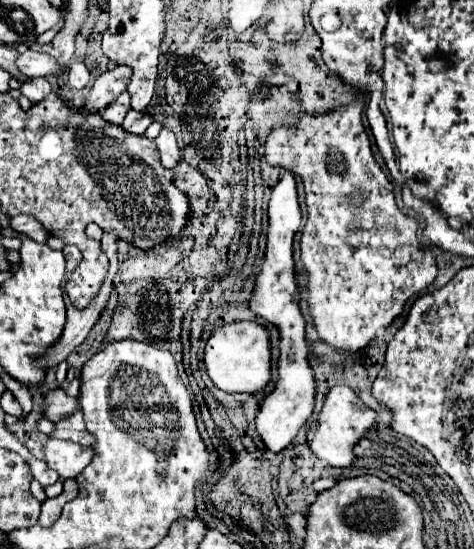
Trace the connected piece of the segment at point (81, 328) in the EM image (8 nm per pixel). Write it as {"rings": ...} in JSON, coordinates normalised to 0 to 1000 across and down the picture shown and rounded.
{"rings":[[[219,424],[215,450],[219,450],[219,461],[232,472],[232,490],[228,490],[224,508],[211,519],[207,537],[186,552],[181,563],[173,565],[160,563],[154,556],[139,552],[139,592],[135,592],[135,603],[122,614],[122,621],[110,632],[97,636],[93,647],[76,650],[76,658],[72,658],[76,668],[89,668],[89,672],[114,672],[114,668],[122,668],[181,617],[181,610],[190,607],[194,592],[207,585],[207,577],[219,566],[224,548],[232,541],[236,508],[241,508],[241,501],[249,494],[249,472],[245,472],[249,450],[245,450],[245,443],[249,443],[249,432],[241,424]]]}

